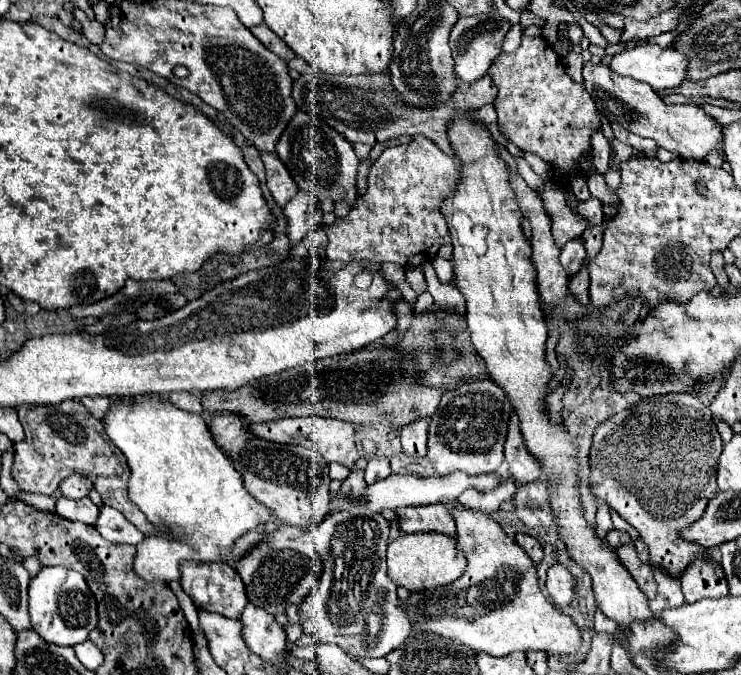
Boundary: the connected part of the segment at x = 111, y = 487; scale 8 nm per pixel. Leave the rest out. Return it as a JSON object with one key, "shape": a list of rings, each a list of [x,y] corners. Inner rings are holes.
{"shape":[[[65,400],[63,404],[55,404],[55,408],[19,408],[19,420],[23,424],[25,440],[21,440],[19,444],[15,444],[15,458],[13,458],[11,476],[19,484],[21,490],[25,490],[25,492],[41,492],[41,494],[55,496],[61,482],[65,478],[74,472],[83,474],[89,480],[93,480],[93,484],[95,484],[97,492],[101,494],[103,502],[107,506],[117,508],[141,532],[155,534],[155,536],[163,534],[163,532],[159,532],[159,528],[153,528],[153,524],[143,516],[143,512],[129,500],[129,496],[127,496],[129,466],[127,466],[125,456],[109,440],[109,436],[103,430],[103,424],[95,416],[91,416],[91,412],[87,412],[87,408],[79,400]]]}

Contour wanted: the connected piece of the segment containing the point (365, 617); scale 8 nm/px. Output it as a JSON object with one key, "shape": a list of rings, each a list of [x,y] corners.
{"shape":[[[343,512],[329,514],[319,526],[307,530],[313,538],[315,550],[321,554],[325,570],[319,586],[299,606],[303,632],[325,644],[337,644],[341,650],[353,656],[387,656],[399,648],[411,632],[407,612],[397,606],[397,586],[391,584],[385,568],[385,548],[389,538],[389,522],[383,516],[343,516]]]}

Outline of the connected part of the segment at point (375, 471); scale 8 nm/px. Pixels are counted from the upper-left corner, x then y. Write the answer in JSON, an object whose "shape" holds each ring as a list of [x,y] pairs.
{"shape":[[[371,460],[365,468],[365,482],[367,484],[373,484],[375,480],[383,480],[391,474],[391,468],[389,468],[389,460]]]}

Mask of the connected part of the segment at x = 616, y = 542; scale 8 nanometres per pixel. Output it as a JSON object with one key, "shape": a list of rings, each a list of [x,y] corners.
{"shape":[[[613,528],[613,530],[607,534],[607,542],[609,542],[611,546],[619,548],[619,546],[631,542],[631,536],[629,536],[627,532],[621,532],[621,530],[615,530],[615,528]]]}

